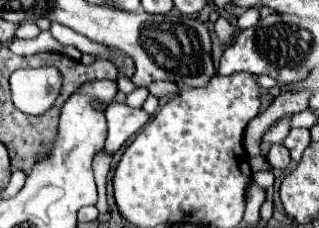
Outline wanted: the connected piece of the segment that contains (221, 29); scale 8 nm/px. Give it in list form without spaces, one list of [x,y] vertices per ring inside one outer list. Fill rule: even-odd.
[[[219,16],[219,20],[215,22],[215,34],[223,40],[223,42],[227,42],[229,44],[229,40],[231,40],[231,36],[233,36],[233,32],[235,32],[235,28],[227,22],[227,18],[223,18],[223,16]]]

